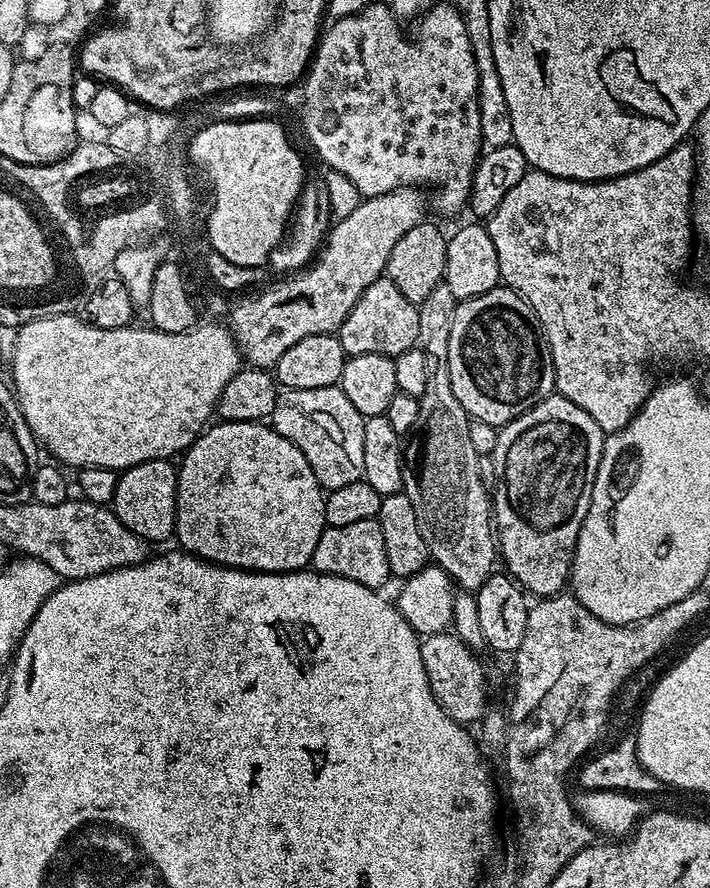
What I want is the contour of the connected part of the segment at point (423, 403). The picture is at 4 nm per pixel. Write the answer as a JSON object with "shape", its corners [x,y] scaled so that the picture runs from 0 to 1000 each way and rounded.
{"shape":[[[621,319],[617,322],[611,322],[611,327],[606,327],[600,340],[594,340],[589,345],[589,387],[599,396],[603,425],[600,426],[600,439],[592,445],[589,475],[583,483],[586,497],[580,500],[580,509],[577,505],[577,507],[569,510],[566,538],[569,539],[568,554],[577,561],[577,565],[583,565],[583,583],[589,583],[589,597],[594,597],[594,606],[603,616],[604,627],[637,650],[637,657],[644,663],[669,669],[679,660],[679,655],[685,655],[685,651],[690,651],[696,641],[700,639],[701,609],[696,602],[696,582],[690,571],[690,554],[679,543],[679,538],[673,532],[673,512],[668,507],[666,499],[662,498],[662,470],[651,457],[651,453],[645,453],[645,448],[639,448],[639,435],[634,435],[634,367],[639,363],[639,349],[642,348],[644,341],[639,331],[634,331],[634,322]]]}

